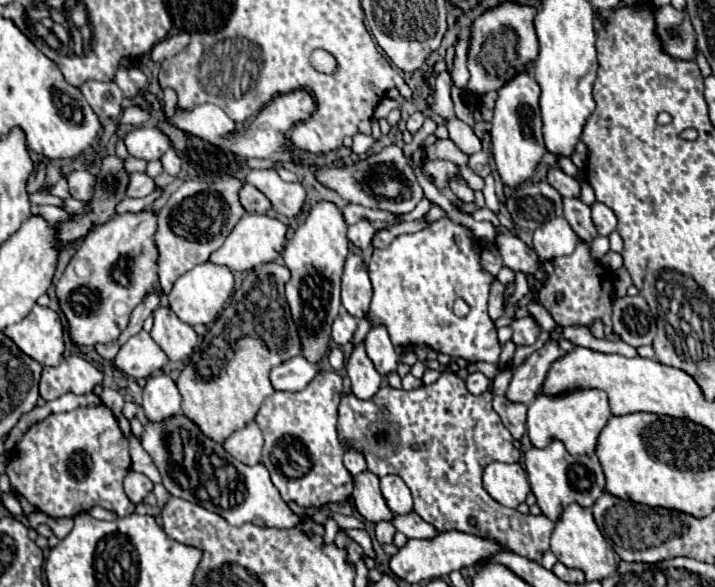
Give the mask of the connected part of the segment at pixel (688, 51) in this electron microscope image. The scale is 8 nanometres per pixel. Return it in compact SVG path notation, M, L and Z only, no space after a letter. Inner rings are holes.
M667 4L655 10L655 20L665 52L681 60L695 58L695 30L686 11L675 10Z

